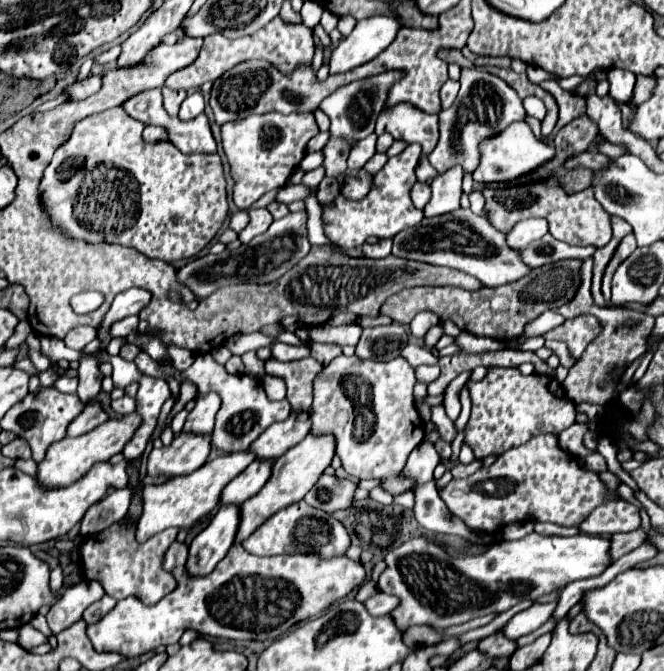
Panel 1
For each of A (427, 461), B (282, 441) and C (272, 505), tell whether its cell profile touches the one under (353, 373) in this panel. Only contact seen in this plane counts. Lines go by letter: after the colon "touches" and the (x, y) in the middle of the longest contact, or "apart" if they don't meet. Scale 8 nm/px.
A: touches (406, 462)
B: touches (309, 421)
C: touches (326, 434)

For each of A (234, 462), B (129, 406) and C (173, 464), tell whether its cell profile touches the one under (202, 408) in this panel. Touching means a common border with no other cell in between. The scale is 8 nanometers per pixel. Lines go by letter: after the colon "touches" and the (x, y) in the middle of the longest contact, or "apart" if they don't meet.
A: apart
B: apart
C: touches (195, 434)

